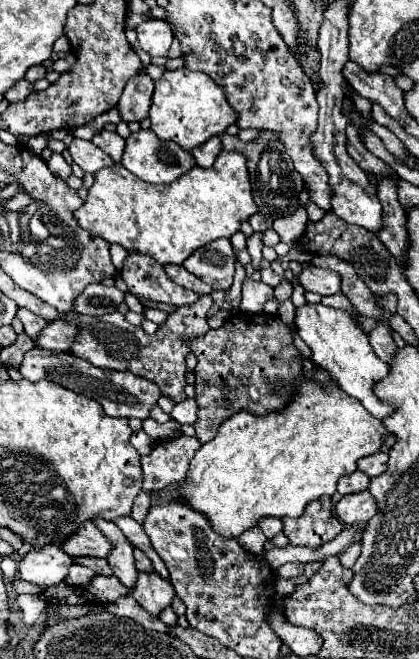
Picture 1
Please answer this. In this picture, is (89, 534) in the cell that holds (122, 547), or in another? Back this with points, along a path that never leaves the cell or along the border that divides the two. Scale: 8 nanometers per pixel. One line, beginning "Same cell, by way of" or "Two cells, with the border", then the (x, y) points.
Two cells, with the border (92, 520), (113, 540), (114, 548), (107, 558)

